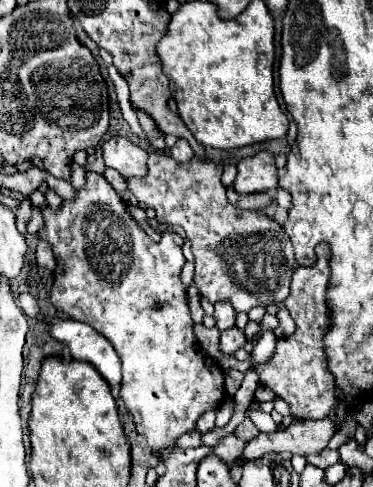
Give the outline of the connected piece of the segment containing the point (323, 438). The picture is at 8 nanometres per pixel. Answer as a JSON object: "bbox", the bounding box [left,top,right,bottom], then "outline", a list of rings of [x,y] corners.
{"bbox":[240,418,336,464],"outline":[[[330,418],[294,420],[288,428],[278,428],[272,434],[260,432],[256,438],[252,438],[244,448],[244,456],[240,456],[240,464],[268,452],[290,452],[300,456],[320,454],[334,432],[336,426],[332,426]]]}

